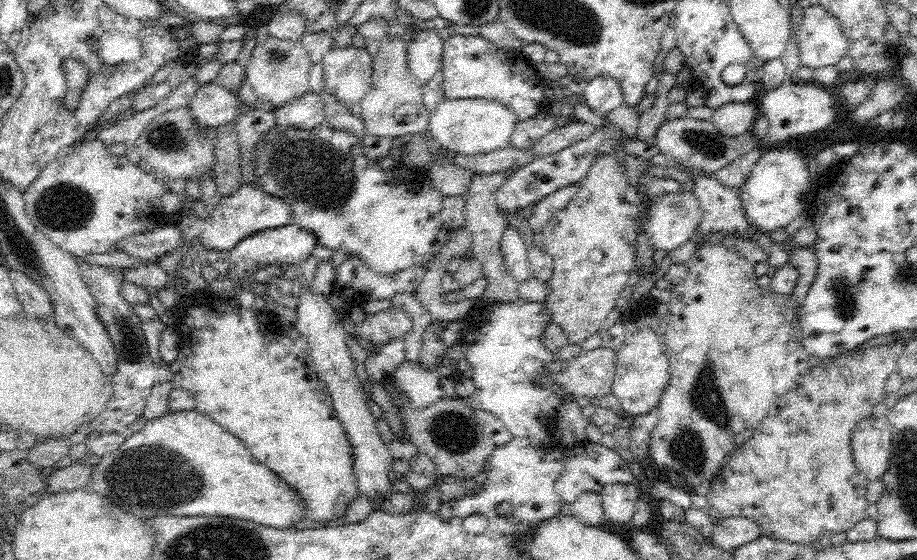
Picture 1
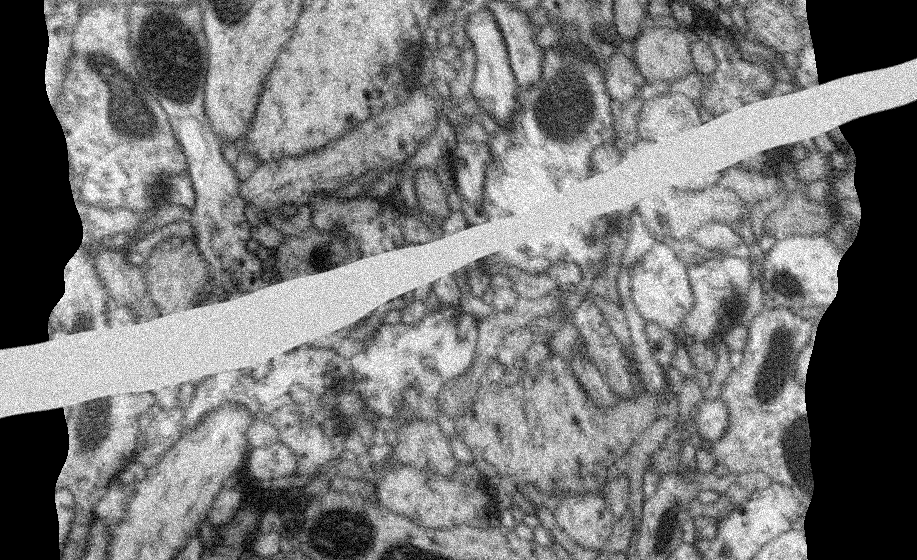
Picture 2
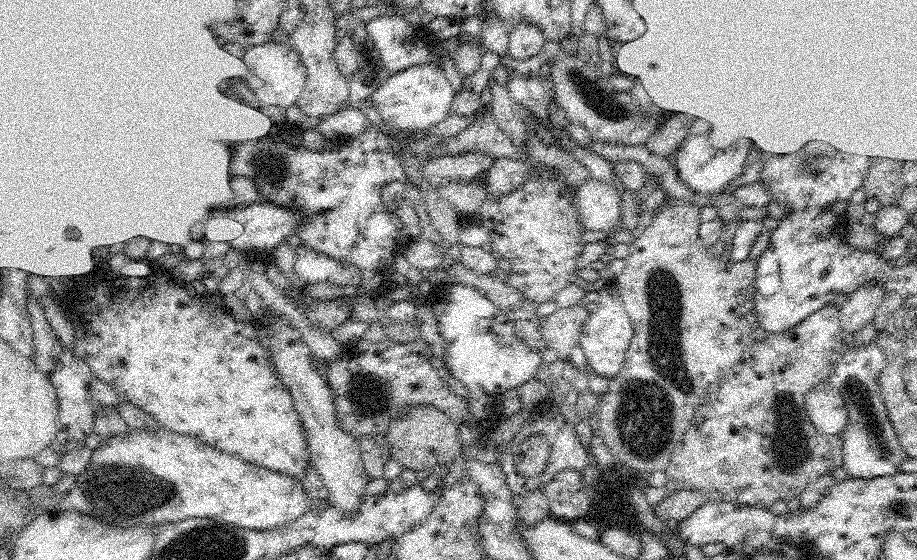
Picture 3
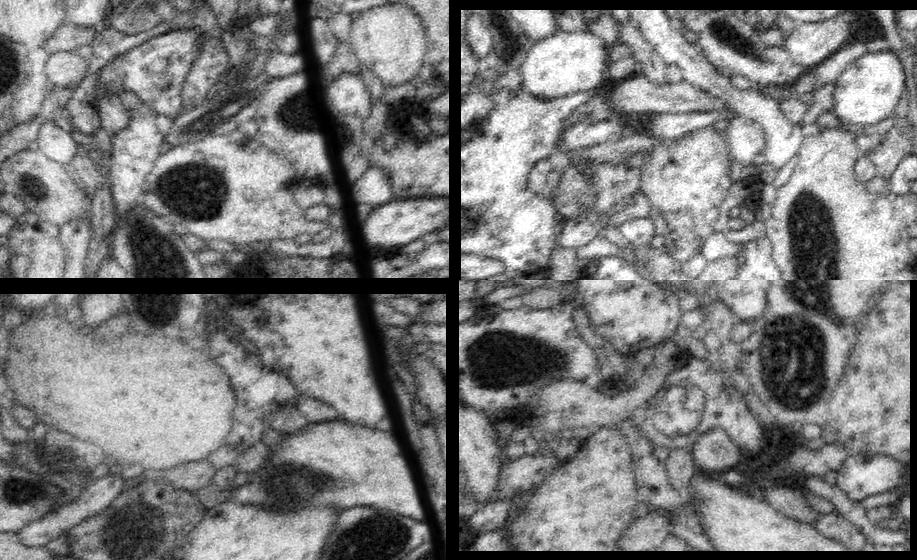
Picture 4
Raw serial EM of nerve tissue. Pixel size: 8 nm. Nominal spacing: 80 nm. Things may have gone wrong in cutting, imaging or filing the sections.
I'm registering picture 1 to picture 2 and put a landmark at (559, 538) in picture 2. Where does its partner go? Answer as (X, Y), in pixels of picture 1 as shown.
(682, 246)

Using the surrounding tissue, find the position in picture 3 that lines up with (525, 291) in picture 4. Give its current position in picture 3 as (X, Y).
(388, 325)

